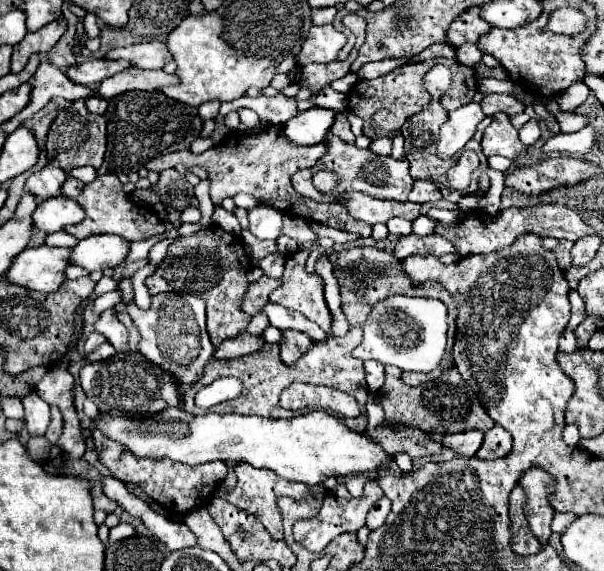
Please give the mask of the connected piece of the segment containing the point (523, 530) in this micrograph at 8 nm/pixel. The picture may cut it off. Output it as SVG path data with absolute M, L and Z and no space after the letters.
M516 485L510 493L510 533L512 533L512 551L516 555L534 555L542 549L542 545L538 543L538 539L532 535L528 521L524 517L524 491L520 489L520 485Z

